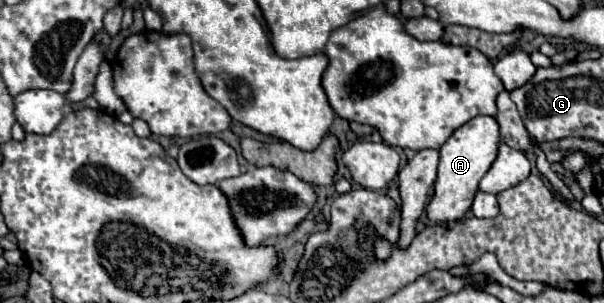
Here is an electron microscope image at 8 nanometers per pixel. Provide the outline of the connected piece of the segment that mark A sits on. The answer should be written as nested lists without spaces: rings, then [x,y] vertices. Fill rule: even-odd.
[[[490,115],[474,117],[450,135],[450,139],[440,149],[440,165],[438,165],[438,177],[434,183],[434,197],[426,207],[428,219],[432,223],[456,221],[470,211],[470,205],[478,191],[478,183],[486,175],[490,165],[494,163],[500,143],[502,143],[500,125],[496,117],[490,117]]]

